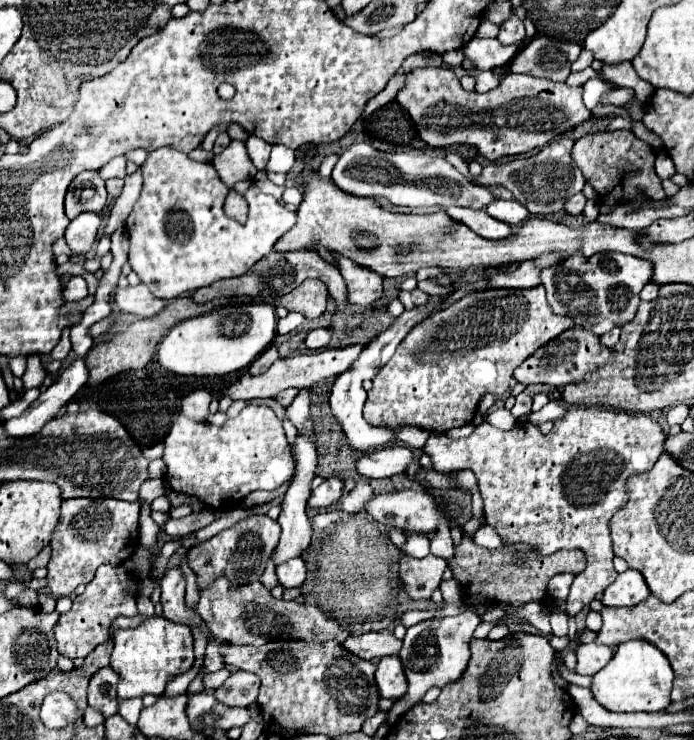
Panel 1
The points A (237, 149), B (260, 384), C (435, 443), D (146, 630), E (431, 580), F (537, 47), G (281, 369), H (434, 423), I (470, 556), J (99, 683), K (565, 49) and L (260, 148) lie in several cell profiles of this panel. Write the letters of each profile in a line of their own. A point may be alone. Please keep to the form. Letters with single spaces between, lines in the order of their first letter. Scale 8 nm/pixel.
A
B G
C
D
E
F K
H
I
J
L

